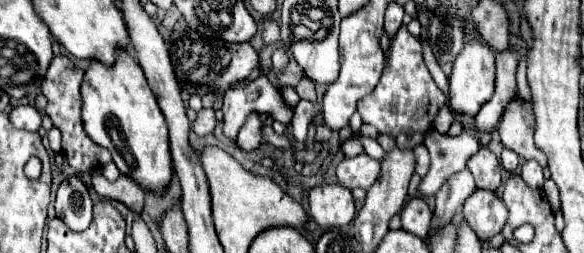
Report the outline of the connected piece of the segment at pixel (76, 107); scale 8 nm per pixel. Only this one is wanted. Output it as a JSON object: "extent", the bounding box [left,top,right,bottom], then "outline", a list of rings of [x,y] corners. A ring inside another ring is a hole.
{"extent":[42,56,110,172],"outline":[[[54,56],[50,62],[50,68],[44,76],[42,82],[42,94],[48,100],[46,114],[52,118],[52,124],[62,132],[62,152],[66,156],[66,162],[76,170],[76,172],[88,172],[92,168],[104,166],[110,162],[110,152],[102,146],[98,146],[86,132],[82,124],[82,96],[80,96],[80,84],[82,84],[82,74],[84,68],[76,62],[72,62],[68,56]]]}

